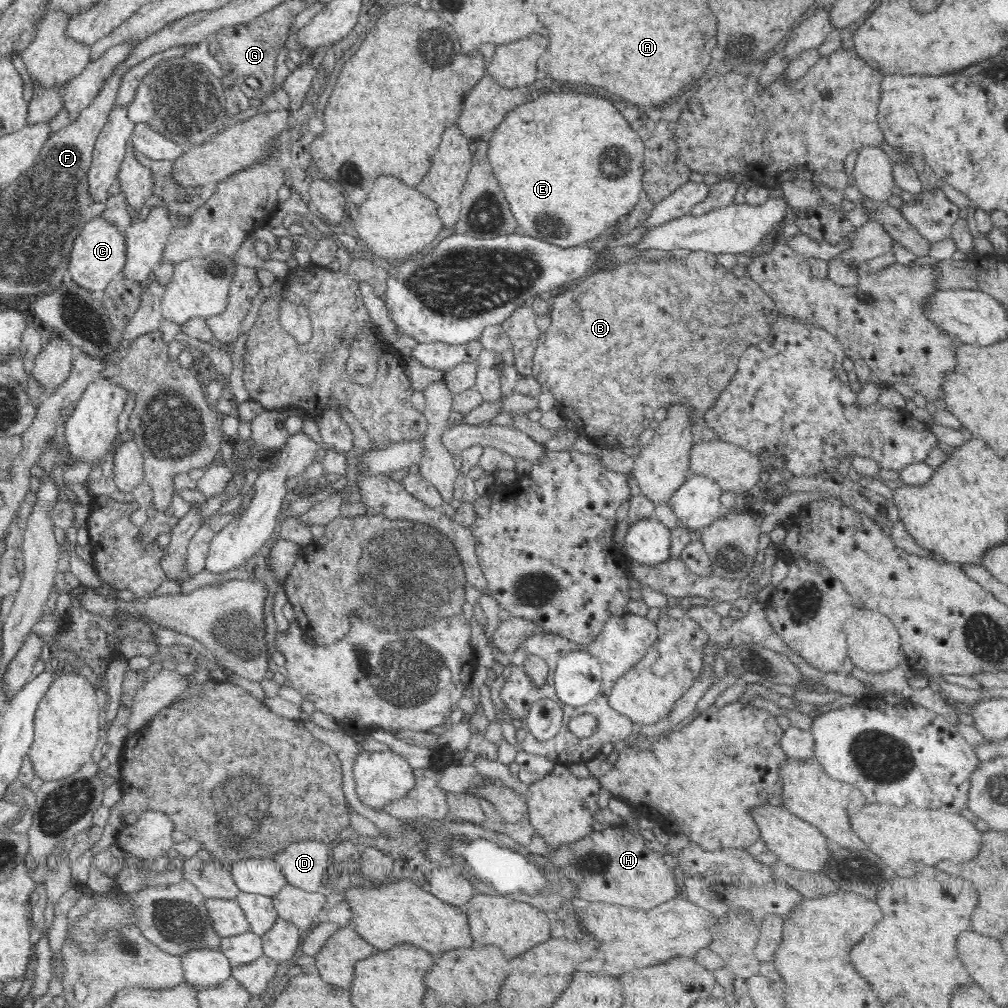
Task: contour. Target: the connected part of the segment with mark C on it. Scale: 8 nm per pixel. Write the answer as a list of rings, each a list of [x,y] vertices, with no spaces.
[[[97,213],[96,218],[89,220],[78,234],[78,238],[74,239],[67,274],[78,286],[94,292],[94,290],[105,290],[116,276],[121,276],[124,264],[126,264],[126,239],[122,230]]]

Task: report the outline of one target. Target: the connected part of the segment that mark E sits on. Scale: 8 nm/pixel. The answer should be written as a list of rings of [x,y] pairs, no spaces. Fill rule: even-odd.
[[[550,92],[530,104],[518,105],[500,122],[500,126],[488,135],[488,160],[524,235],[540,240],[546,238],[546,234],[536,232],[536,222],[542,214],[554,214],[560,220],[568,222],[582,212],[590,214],[600,208],[604,210],[604,228],[617,224],[622,217],[622,208],[616,208],[614,198],[618,198],[616,194],[618,190],[622,190],[624,180],[604,178],[598,158],[602,158],[602,150],[612,146],[614,140],[622,138],[620,132],[630,132],[630,123],[620,116],[620,112],[608,100],[570,92]]]

